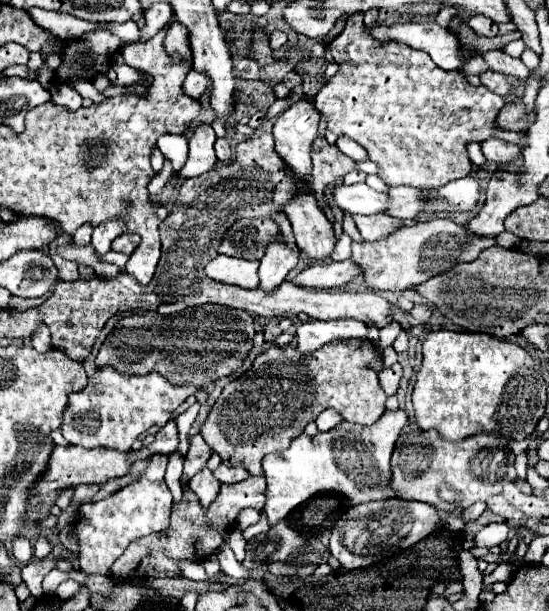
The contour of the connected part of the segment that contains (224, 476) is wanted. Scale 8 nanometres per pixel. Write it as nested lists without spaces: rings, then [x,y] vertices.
[[[224,463],[218,469],[214,469],[212,473],[220,483],[240,483],[250,477],[250,473],[242,471],[242,467],[226,467]]]

